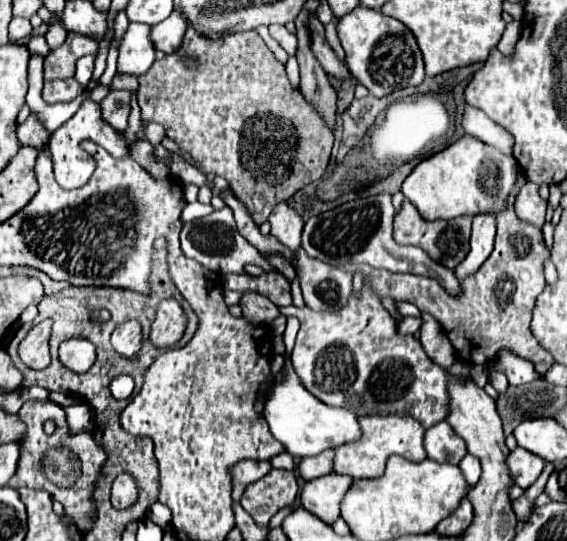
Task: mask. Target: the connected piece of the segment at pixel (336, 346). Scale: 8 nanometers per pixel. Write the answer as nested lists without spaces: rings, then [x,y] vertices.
[[[363,285],[363,297],[351,297],[341,311],[335,313],[317,313],[307,307],[279,307],[281,315],[295,315],[301,321],[297,333],[295,349],[291,355],[293,367],[305,385],[305,389],[327,405],[343,407],[359,415],[411,415],[425,429],[445,419],[447,395],[445,395],[445,371],[437,367],[423,351],[421,343],[413,335],[399,335],[397,321],[381,307],[381,301],[373,291]]]

